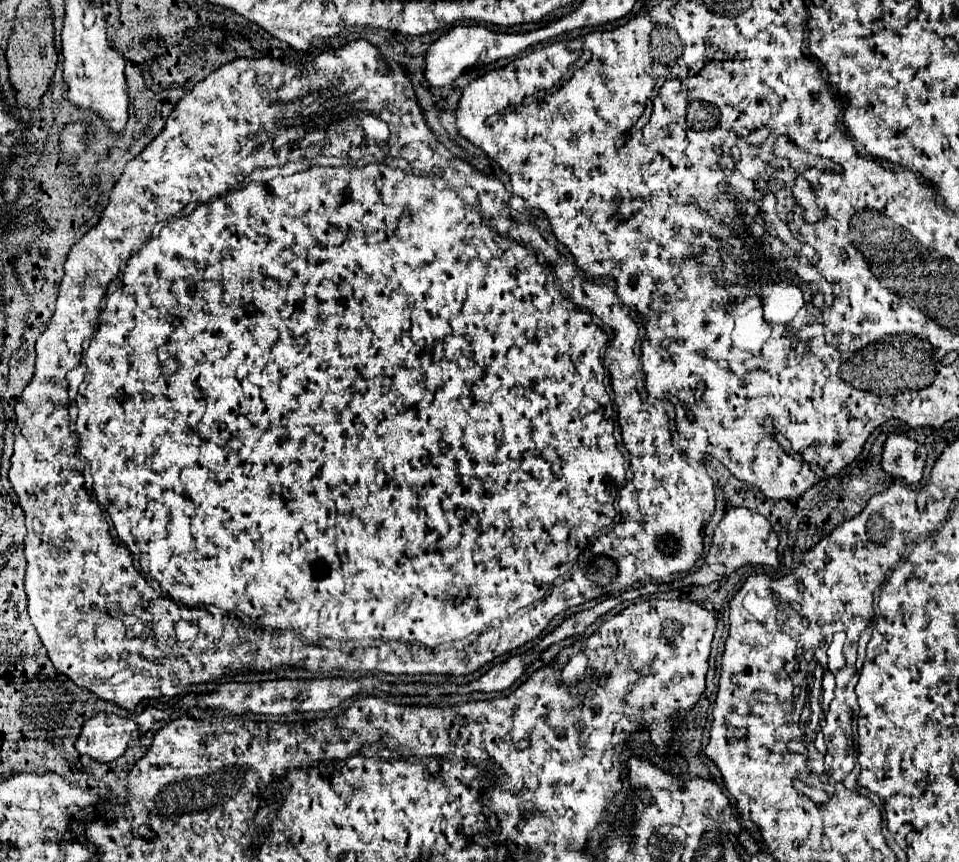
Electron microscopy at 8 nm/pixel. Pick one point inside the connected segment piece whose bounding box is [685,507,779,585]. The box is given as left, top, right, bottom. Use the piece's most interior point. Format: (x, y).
(742, 536)

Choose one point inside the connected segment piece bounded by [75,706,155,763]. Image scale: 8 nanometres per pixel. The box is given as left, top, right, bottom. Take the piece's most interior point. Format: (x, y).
(104, 737)

